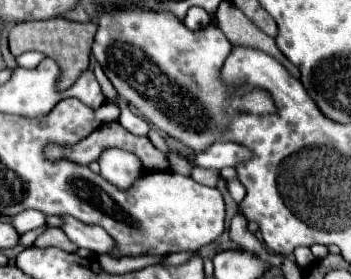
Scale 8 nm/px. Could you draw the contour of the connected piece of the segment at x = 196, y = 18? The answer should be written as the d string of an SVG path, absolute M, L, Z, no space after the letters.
M191 7L187 11L187 17L183 19L183 23L187 25L187 29L191 29L191 31L205 29L209 25L209 21L211 21L211 17L203 9L199 9L199 7Z

